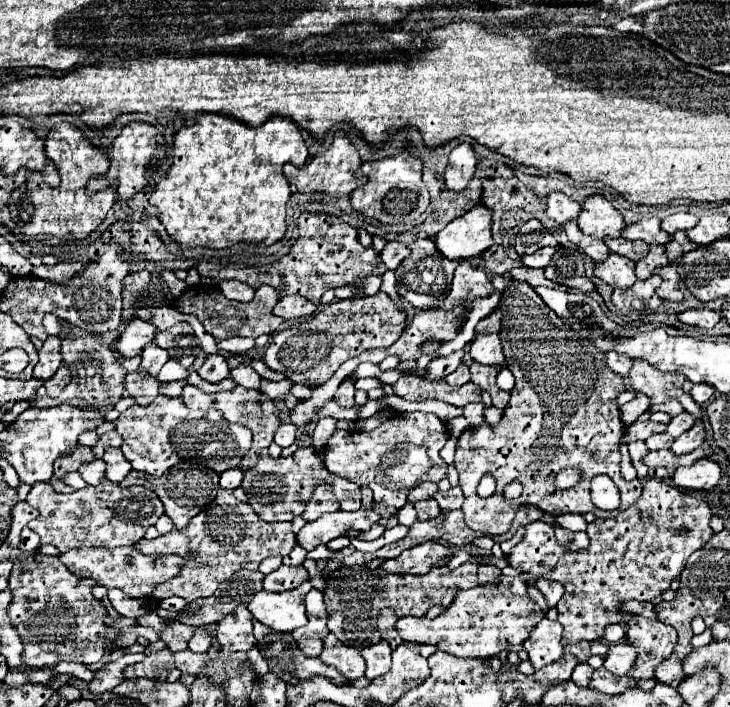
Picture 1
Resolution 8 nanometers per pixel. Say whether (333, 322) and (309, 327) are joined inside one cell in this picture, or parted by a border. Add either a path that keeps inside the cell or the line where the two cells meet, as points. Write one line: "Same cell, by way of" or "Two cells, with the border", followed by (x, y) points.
Same cell, by way of (321, 325)

